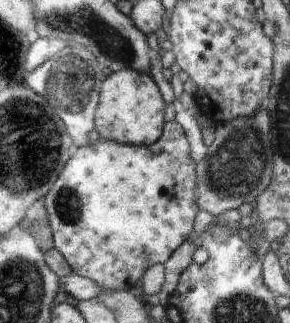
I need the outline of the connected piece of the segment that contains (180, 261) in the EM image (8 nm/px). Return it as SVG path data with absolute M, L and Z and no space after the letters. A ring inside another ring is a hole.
M197 238L181 243L164 264L165 280L160 291L152 295L149 301L145 301L149 306L162 305L168 303L168 298L176 291L182 272L192 263L192 255L198 246Z

